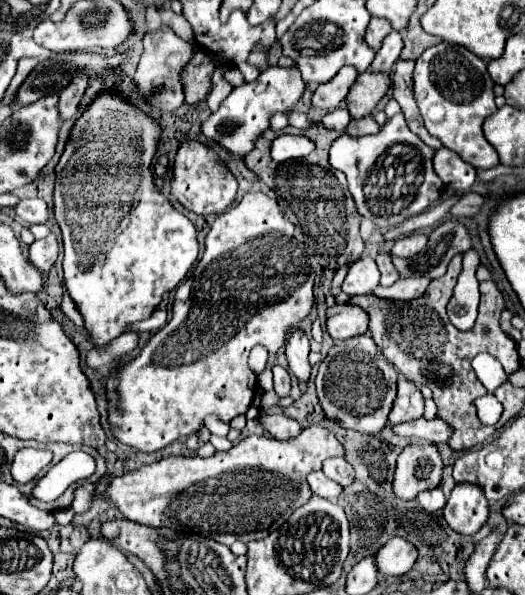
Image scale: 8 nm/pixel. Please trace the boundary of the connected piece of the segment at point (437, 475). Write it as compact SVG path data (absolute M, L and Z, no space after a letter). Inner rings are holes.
M412 443L398 457L394 491L400 499L414 499L420 491L438 487L442 479L442 455L432 443Z

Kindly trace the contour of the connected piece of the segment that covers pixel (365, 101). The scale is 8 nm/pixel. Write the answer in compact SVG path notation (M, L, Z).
M366 71L364 75L358 75L356 83L352 85L346 101L348 101L348 111L352 119L366 117L374 111L378 101L386 95L390 87L390 75L388 73L372 73Z

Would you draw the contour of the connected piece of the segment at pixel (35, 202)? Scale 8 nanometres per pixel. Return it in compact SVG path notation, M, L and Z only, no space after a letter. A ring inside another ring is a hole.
M24 199L14 207L16 215L28 223L46 223L48 221L48 207L42 199Z

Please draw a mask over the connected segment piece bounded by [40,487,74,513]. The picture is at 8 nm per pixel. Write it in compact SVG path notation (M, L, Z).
M70 487L68 491L64 491L56 501L50 501L50 503L40 503L40 509L48 511L48 513L56 513L56 511L62 511L62 509L68 509L74 501L74 487Z

